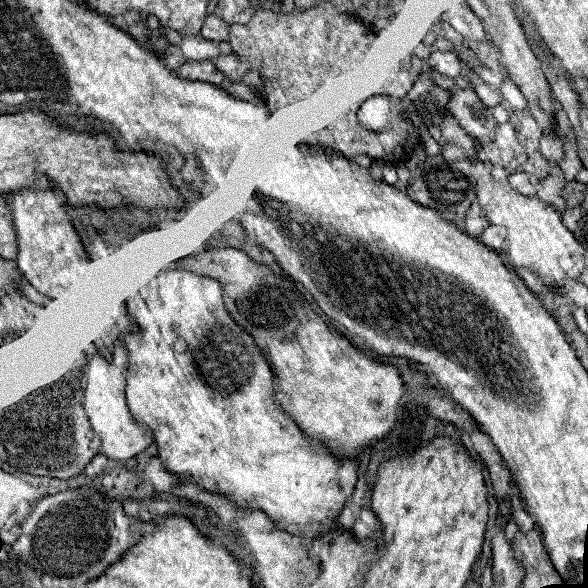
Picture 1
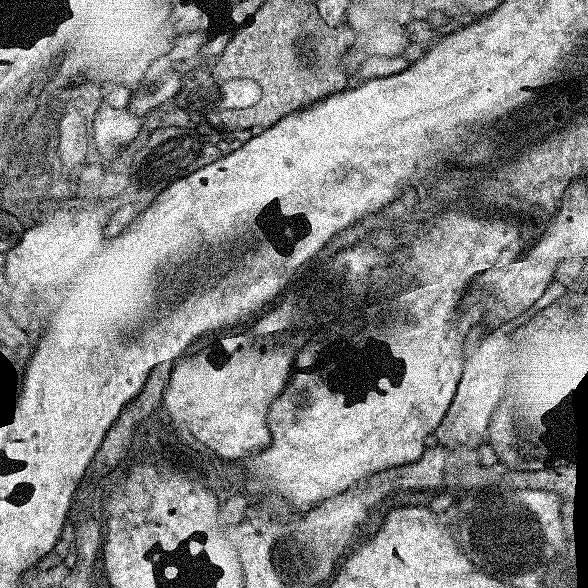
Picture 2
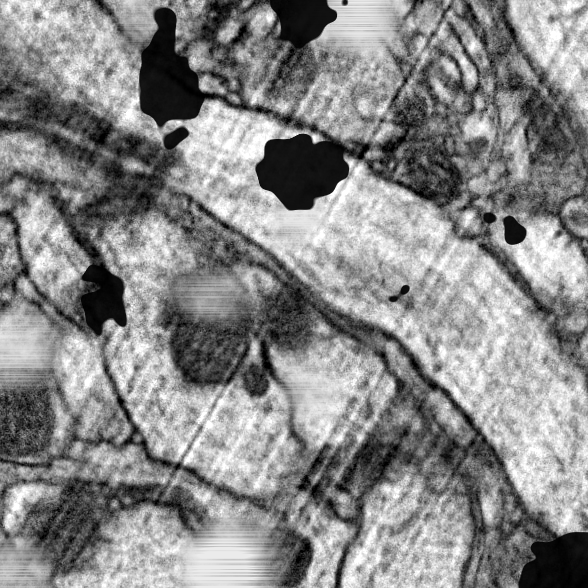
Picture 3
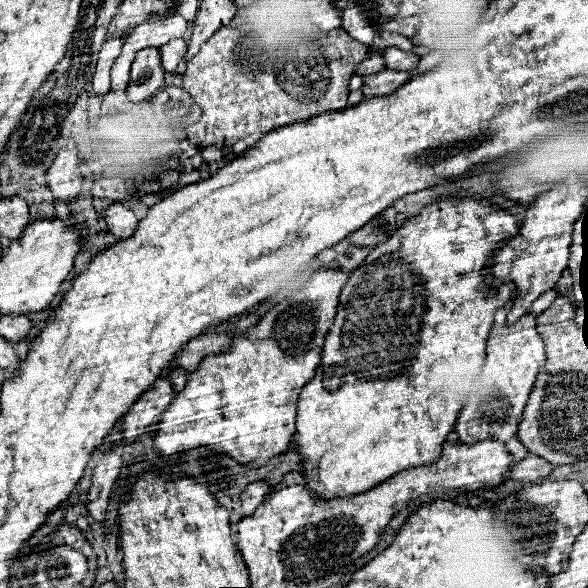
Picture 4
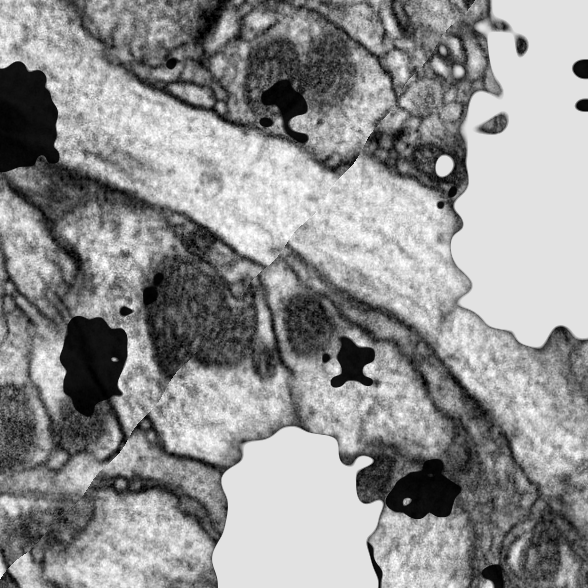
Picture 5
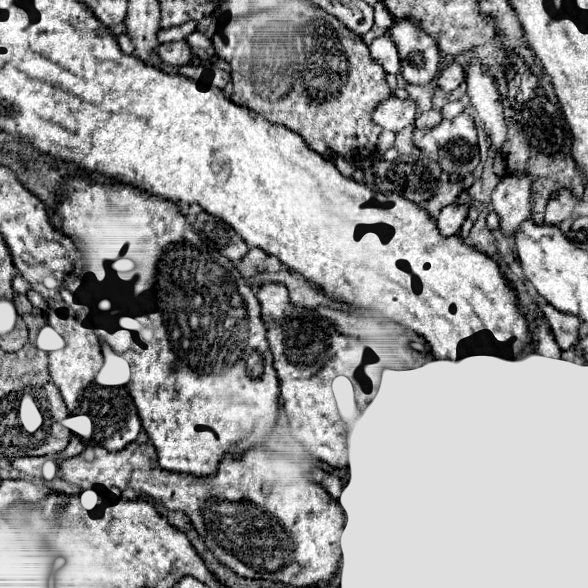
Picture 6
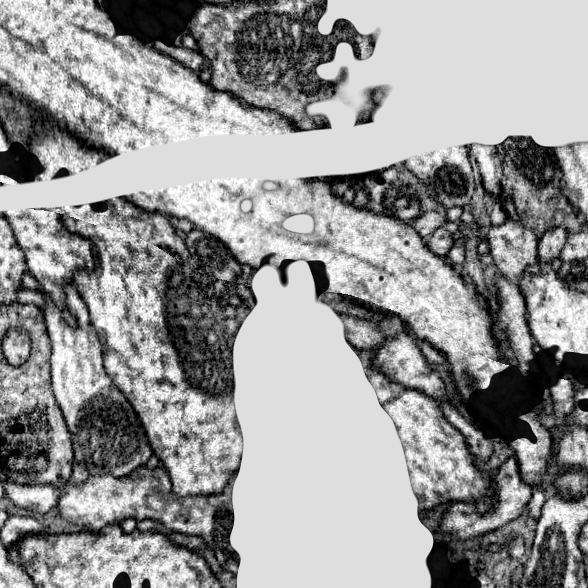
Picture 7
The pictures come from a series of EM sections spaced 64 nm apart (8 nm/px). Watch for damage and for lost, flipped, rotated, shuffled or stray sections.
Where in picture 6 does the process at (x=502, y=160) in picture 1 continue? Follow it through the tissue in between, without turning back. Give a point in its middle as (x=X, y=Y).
(x=452, y=143)

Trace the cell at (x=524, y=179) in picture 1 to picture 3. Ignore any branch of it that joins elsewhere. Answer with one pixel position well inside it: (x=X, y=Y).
(x=489, y=181)

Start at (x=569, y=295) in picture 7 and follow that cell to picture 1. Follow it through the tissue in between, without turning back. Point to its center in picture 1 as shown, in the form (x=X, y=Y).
(x=537, y=240)

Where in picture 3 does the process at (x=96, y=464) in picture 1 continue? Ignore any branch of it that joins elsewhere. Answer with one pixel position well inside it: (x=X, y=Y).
(x=77, y=448)

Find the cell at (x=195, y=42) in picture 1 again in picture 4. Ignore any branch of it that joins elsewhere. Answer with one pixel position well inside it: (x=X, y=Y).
(x=395, y=59)

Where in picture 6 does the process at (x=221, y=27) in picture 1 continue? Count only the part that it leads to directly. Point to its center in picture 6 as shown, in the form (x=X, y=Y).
(x=239, y=2)

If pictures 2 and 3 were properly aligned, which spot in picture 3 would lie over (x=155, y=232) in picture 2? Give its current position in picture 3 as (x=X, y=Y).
(x=443, y=244)

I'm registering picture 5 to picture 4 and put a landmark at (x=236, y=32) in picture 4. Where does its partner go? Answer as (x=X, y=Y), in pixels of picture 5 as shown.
(x=341, y=44)

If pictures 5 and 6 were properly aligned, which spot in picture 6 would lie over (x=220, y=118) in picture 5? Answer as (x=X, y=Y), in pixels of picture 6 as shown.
(x=230, y=100)

